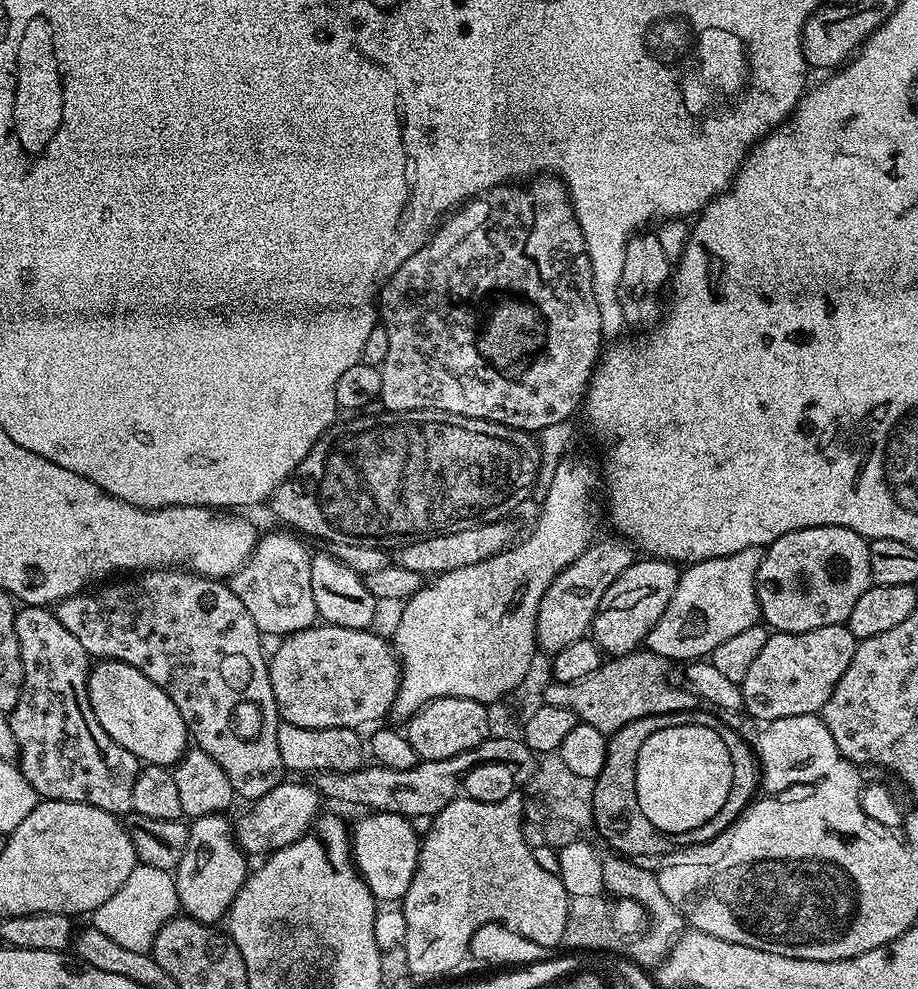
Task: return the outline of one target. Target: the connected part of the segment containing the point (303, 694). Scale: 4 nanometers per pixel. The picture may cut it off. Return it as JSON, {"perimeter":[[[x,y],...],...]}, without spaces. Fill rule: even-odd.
{"perimeter":[[[320,622],[313,627],[303,628],[301,632],[294,632],[283,637],[283,639],[281,639],[279,643],[277,644],[280,644],[280,645],[277,646],[276,653],[274,654],[271,653],[270,659],[268,661],[268,673],[270,674],[270,686],[274,690],[274,702],[276,703],[277,710],[280,711],[280,718],[281,718],[281,721],[283,721],[283,723],[293,724],[294,726],[306,726],[307,728],[354,728],[354,729],[360,730],[360,729],[363,729],[362,727],[363,724],[373,723],[372,725],[375,725],[377,722],[380,722],[380,721],[375,722],[375,720],[382,719],[384,715],[387,717],[389,713],[391,713],[392,703],[394,702],[394,698],[398,694],[398,686],[400,685],[400,669],[402,665],[391,643],[389,643],[389,641],[385,639],[385,637],[383,640],[383,638],[380,637],[378,633],[376,633],[376,630],[369,630],[367,628],[363,628],[362,630],[350,630],[349,628],[343,628],[342,626],[334,626],[333,624],[326,624],[326,623]]]}

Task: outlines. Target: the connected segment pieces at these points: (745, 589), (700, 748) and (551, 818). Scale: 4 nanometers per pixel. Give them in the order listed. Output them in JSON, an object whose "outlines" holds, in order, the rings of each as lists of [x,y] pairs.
{"outlines":[[[[747,548],[738,550],[738,554],[687,565],[680,573],[670,606],[666,606],[654,630],[650,630],[647,651],[669,662],[695,662],[707,657],[726,638],[750,630],[761,619],[758,577],[763,562],[764,552],[760,548]]],[[[711,723],[675,724],[650,734],[638,750],[636,793],[642,814],[659,832],[689,832],[722,810],[732,785],[732,759]]],[[[556,752],[543,755],[535,767],[535,772],[532,778],[532,786],[535,790],[533,793],[543,801],[545,810],[541,839],[547,846],[558,850],[579,839],[584,834],[583,830],[591,827],[595,780],[571,773],[566,764],[562,762],[559,753]]]]}

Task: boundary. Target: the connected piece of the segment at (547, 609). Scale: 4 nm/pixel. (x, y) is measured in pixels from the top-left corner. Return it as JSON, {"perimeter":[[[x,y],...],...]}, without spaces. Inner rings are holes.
{"perimeter":[[[618,536],[593,541],[574,563],[556,576],[542,596],[536,615],[536,642],[541,651],[555,654],[572,642],[583,639],[592,627],[606,590],[634,563],[633,547]]]}

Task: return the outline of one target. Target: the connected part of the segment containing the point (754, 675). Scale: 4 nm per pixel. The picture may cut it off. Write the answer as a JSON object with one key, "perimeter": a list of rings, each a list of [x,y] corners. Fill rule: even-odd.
{"perimeter":[[[847,623],[818,626],[818,630],[805,632],[773,631],[769,635],[766,646],[762,646],[758,658],[754,658],[746,678],[739,685],[740,693],[744,696],[743,711],[749,712],[754,719],[760,720],[759,722],[819,713],[834,694],[834,686],[838,686],[838,678],[846,674],[846,666],[850,666],[850,658],[854,658],[857,643],[858,637],[849,630]]]}

